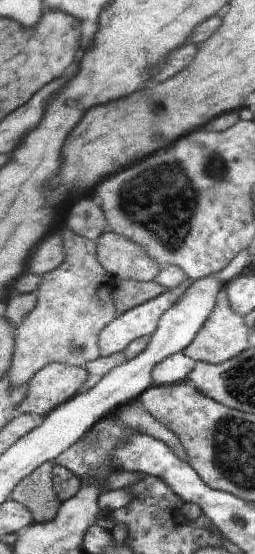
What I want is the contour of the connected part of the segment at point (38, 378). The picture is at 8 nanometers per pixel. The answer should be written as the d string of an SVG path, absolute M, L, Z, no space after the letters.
M50 362L34 375L28 382L28 395L19 405L18 414L36 413L45 416L62 406L70 398L74 398L78 389L88 381L88 371L65 363Z

